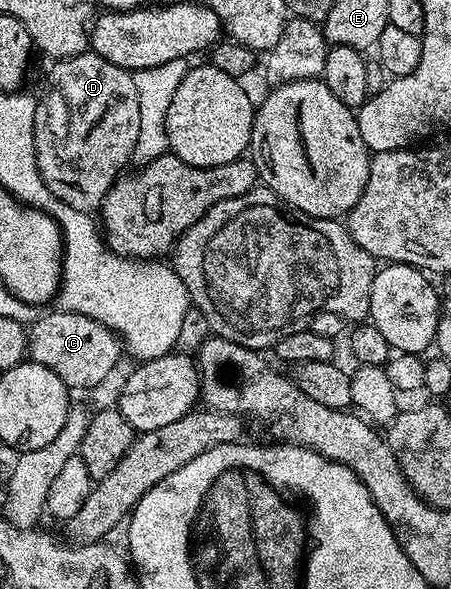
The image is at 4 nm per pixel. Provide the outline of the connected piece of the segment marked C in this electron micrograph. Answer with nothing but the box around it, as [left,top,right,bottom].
[27,311,122,390]

